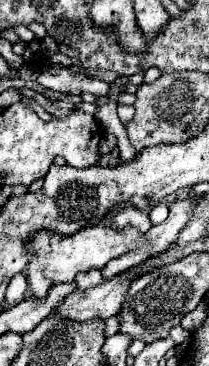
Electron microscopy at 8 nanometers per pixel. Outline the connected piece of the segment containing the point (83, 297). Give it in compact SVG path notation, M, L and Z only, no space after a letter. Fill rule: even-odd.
M115 276L113 280L105 280L101 286L91 288L91 290L87 290L87 292L77 290L68 295L65 300L55 308L53 314L57 314L57 316L62 319L78 322L91 322L91 320L97 320L97 318L101 318L101 320L111 318L111 316L115 316L115 314L119 312L121 302L123 302L123 298L125 298L125 294L127 294L127 286L129 286L129 280L127 280L125 276Z

